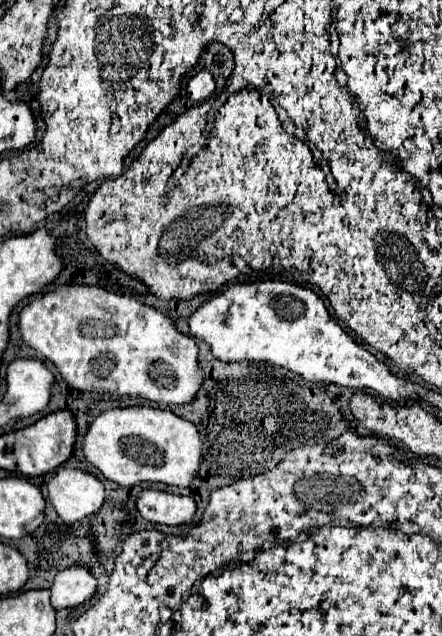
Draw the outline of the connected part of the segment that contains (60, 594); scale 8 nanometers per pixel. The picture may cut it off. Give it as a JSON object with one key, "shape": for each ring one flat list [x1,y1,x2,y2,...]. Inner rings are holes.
{"shape":[[66,568,56,574,50,588,50,600,56,610,74,608,90,600,96,592,96,580,86,568]]}

